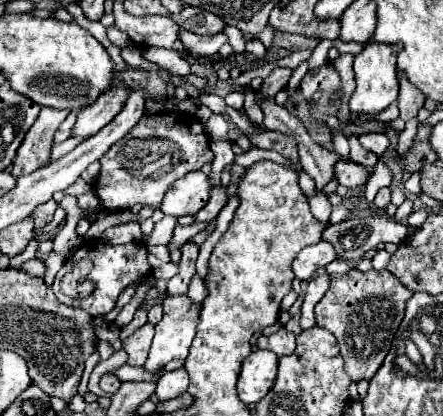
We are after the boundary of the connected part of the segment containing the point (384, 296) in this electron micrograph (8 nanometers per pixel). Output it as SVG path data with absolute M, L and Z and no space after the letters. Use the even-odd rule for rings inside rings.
M349 270L347 274L331 276L327 294L315 306L317 326L329 330L341 348L345 370L353 382L369 380L379 370L383 358L391 348L391 340L405 316L405 302L413 296L393 274L387 270Z

